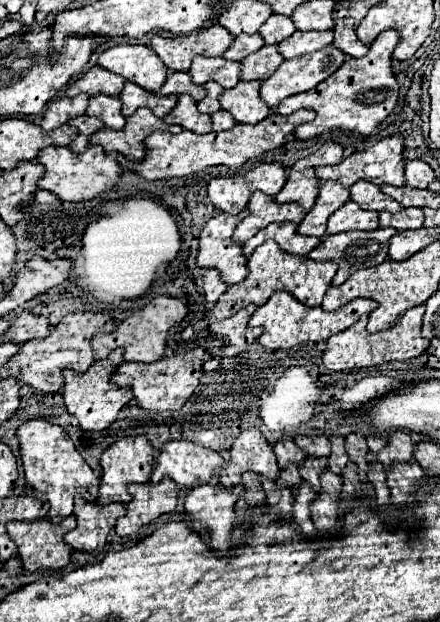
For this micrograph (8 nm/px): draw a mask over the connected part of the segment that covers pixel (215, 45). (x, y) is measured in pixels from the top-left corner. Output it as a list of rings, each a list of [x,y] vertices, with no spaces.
[[[219,23],[179,37],[151,37],[151,49],[171,71],[189,71],[195,55],[219,57],[233,41],[233,35]]]

